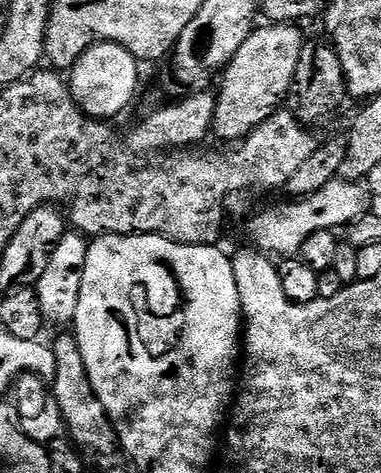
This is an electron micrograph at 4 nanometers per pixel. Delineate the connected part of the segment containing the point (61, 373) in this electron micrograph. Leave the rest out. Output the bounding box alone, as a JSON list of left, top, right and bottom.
[50,331,117,457]

